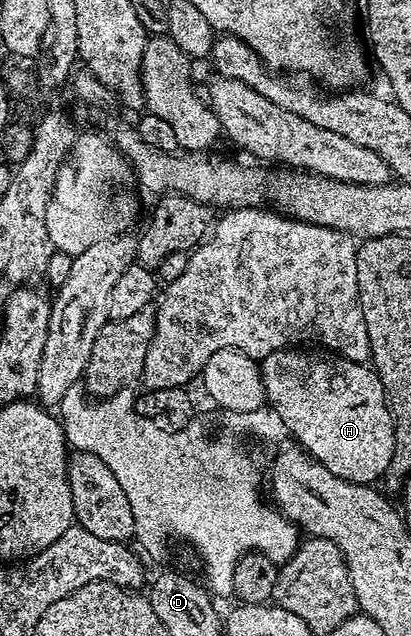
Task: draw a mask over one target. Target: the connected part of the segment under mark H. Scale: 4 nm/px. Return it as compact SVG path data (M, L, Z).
M292 347L290 349L278 349L260 360L260 370L262 373L262 386L265 387L266 404L268 408L275 410L281 418L283 429L288 432L296 441L300 448L306 450L315 461L321 463L326 470L338 478L358 485L374 484L386 474L389 460L393 457L393 421L392 413L388 409L387 396L384 394L385 383L383 379L371 369L372 366L364 362L355 362L343 358L333 358L323 351L311 351L307 353L305 349Z

